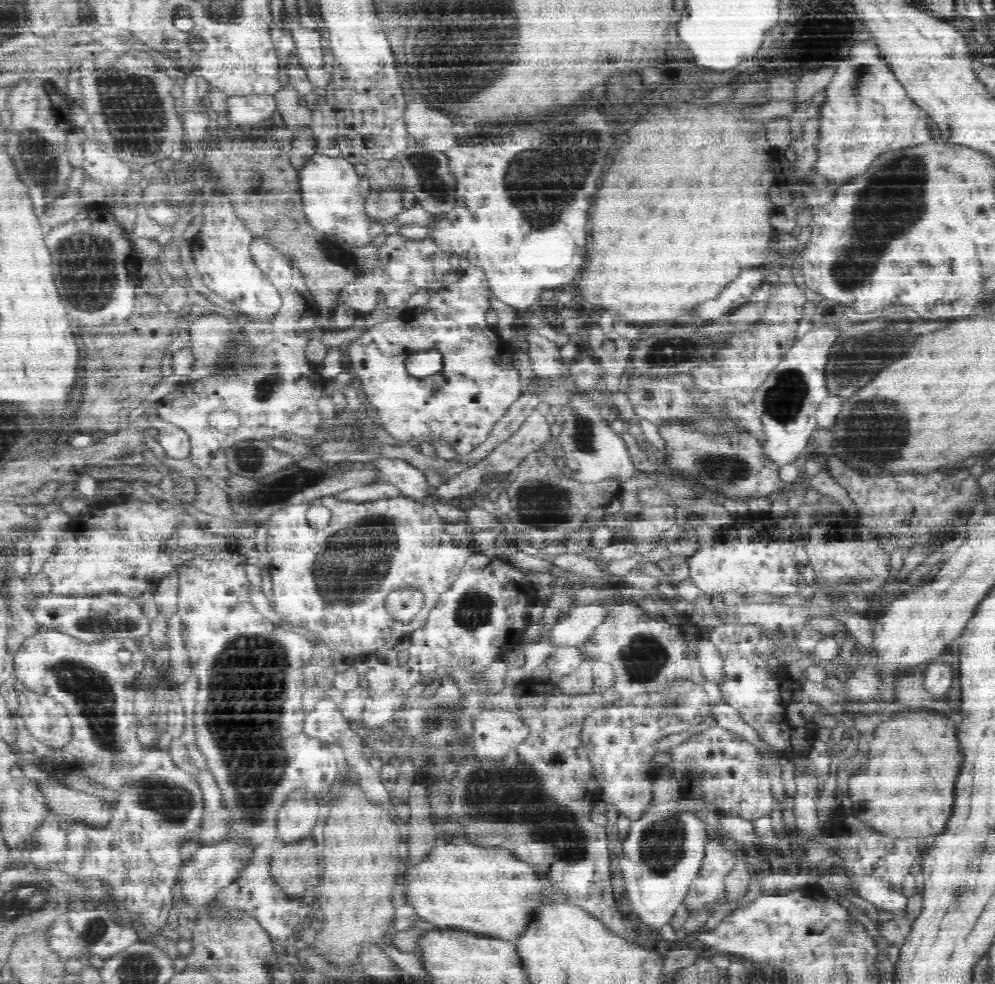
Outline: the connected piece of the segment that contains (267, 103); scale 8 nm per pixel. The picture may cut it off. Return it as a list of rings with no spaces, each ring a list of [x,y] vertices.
[[[250,93],[246,96],[231,96],[228,100],[229,120],[232,124],[256,125],[268,123],[276,110],[278,99],[275,93]]]

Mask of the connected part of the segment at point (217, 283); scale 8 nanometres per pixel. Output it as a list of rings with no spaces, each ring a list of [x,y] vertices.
[[[228,195],[226,204],[210,204],[210,210],[204,210],[204,222],[198,234],[192,238],[190,250],[194,256],[196,272],[212,292],[216,292],[226,301],[234,302],[244,310],[242,314],[249,320],[268,320],[280,308],[281,295],[276,292],[272,281],[257,267],[250,258],[248,248],[254,240],[254,233],[246,220],[236,212],[236,204]]]

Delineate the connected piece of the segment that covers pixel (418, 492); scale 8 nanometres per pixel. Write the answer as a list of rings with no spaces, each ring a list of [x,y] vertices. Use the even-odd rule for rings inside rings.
[[[378,458],[372,465],[384,472],[388,482],[394,484],[400,495],[414,500],[416,504],[424,504],[430,496],[432,486],[418,466],[400,458]]]

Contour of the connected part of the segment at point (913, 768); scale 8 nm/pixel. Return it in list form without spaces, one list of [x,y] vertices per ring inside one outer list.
[[[922,708],[897,712],[872,732],[868,760],[850,778],[853,812],[887,835],[940,834],[954,812],[954,788],[964,760],[958,726],[948,716]]]

